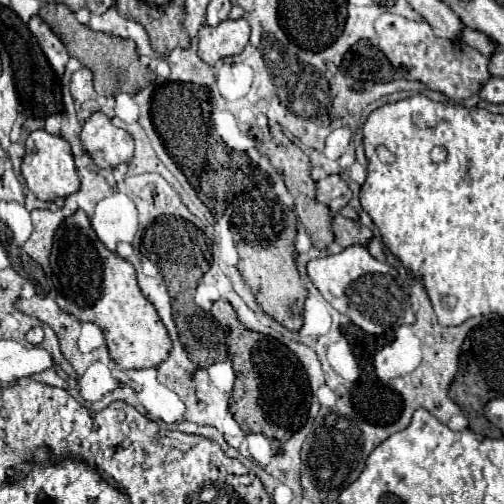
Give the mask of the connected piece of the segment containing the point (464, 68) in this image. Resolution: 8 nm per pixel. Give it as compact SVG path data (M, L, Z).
M383 13L375 27L379 27L379 49L391 61L395 71L411 81L421 81L433 91L441 91L451 101L469 99L479 91L479 85L485 85L491 79L489 73L489 59L467 47L461 41L445 41L433 35L429 23L409 21L395 13Z

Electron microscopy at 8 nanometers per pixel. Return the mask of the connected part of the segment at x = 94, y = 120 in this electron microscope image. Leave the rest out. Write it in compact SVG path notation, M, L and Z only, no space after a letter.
M95 113L83 123L81 141L93 163L101 169L129 163L135 149L133 137L125 129L115 127L103 113Z

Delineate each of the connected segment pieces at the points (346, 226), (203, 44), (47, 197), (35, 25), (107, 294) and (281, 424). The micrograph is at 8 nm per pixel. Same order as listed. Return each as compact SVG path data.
M341 215L333 217L333 233L335 233L335 241L341 247L351 247L351 245L363 245L363 247L367 247L371 237L373 237L369 227L357 223L357 221L345 219Z
M225 19L217 27L199 29L199 57L215 65L223 57L239 55L249 43L249 23L245 19Z
M45 129L33 131L25 141L25 159L21 165L21 173L27 181L27 187L33 191L33 195L41 201L55 201L59 197L69 197L81 189L81 181L77 177L77 169L73 163L73 153L69 143L59 137L51 135Z
M33 15L27 25L29 25L29 31L35 35L35 39L39 41L39 45L41 45L45 57L49 59L53 71L57 75L63 75L65 65L69 61L69 53L67 53L65 45L61 43L61 39L51 31L51 27L39 15Z
M83 211L67 217L57 229L57 233L51 251L51 269L53 281L57 277L59 285L59 307L69 315L75 315L79 321L91 321L101 327L109 353L117 367L147 369L163 363L169 357L173 343L153 303L147 301L141 293L135 267L105 249Z
M235 323L229 333L229 353L233 357L235 387L229 411L245 433L263 433L269 439L287 441L307 421L311 389L295 353L273 337L245 329Z

